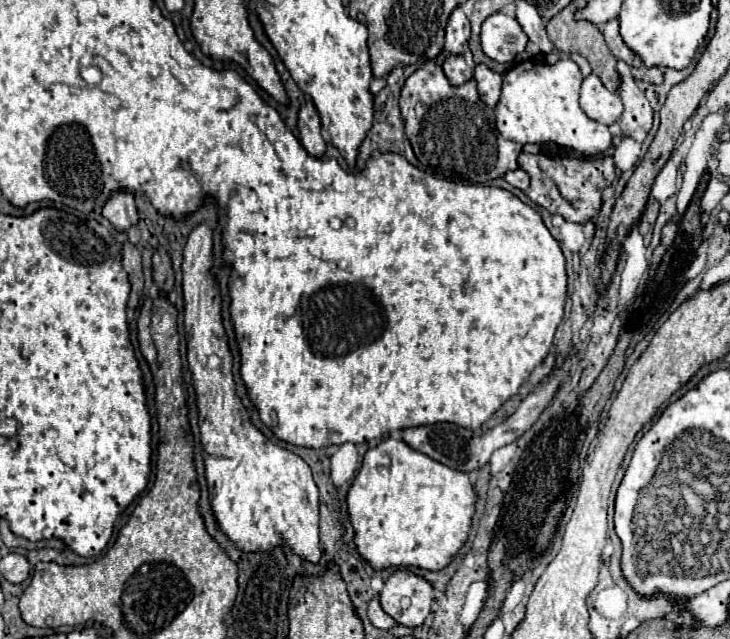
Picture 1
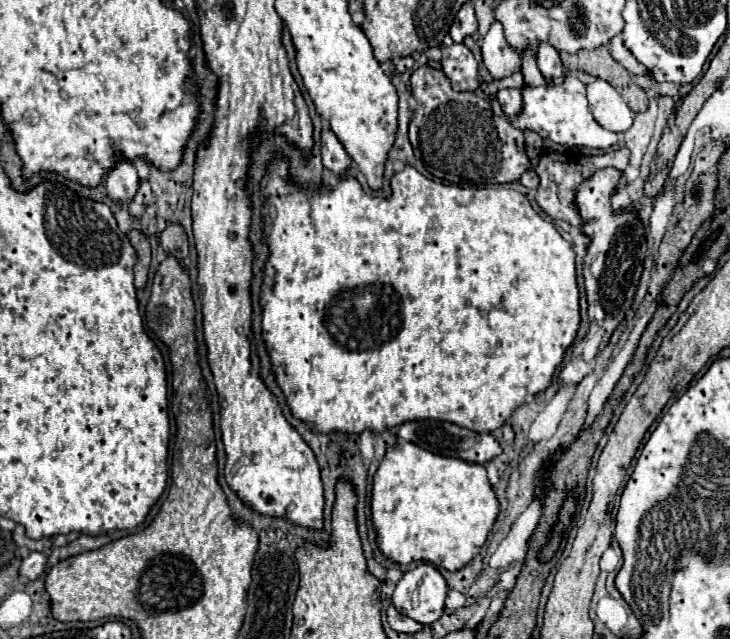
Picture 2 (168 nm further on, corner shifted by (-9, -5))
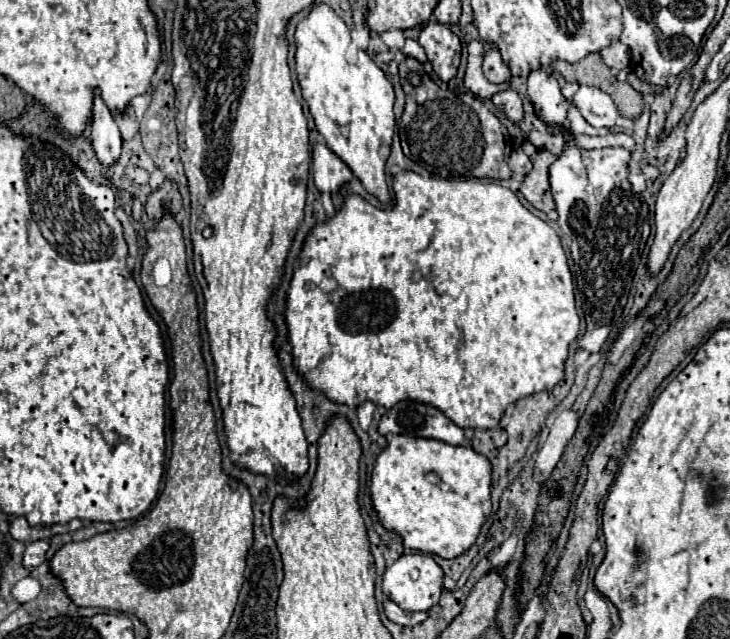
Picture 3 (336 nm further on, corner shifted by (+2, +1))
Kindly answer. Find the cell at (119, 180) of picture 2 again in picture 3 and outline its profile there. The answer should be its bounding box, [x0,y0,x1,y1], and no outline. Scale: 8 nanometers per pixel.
[91,92,121,166]

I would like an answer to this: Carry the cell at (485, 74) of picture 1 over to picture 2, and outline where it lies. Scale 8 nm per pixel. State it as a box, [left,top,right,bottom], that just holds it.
[496,88,522,118]

